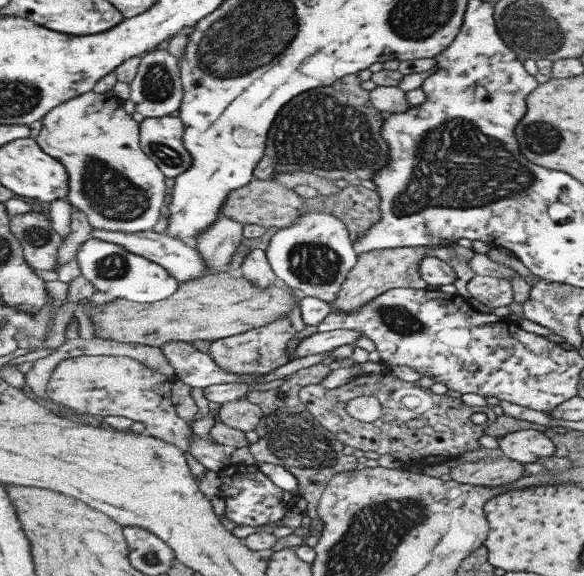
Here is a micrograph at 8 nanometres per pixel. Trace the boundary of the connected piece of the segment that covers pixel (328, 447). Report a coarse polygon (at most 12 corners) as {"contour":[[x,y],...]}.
{"contour":[[327,361],[245,398],[266,412],[249,451],[300,483],[307,518],[328,483],[358,466],[300,399]]}

